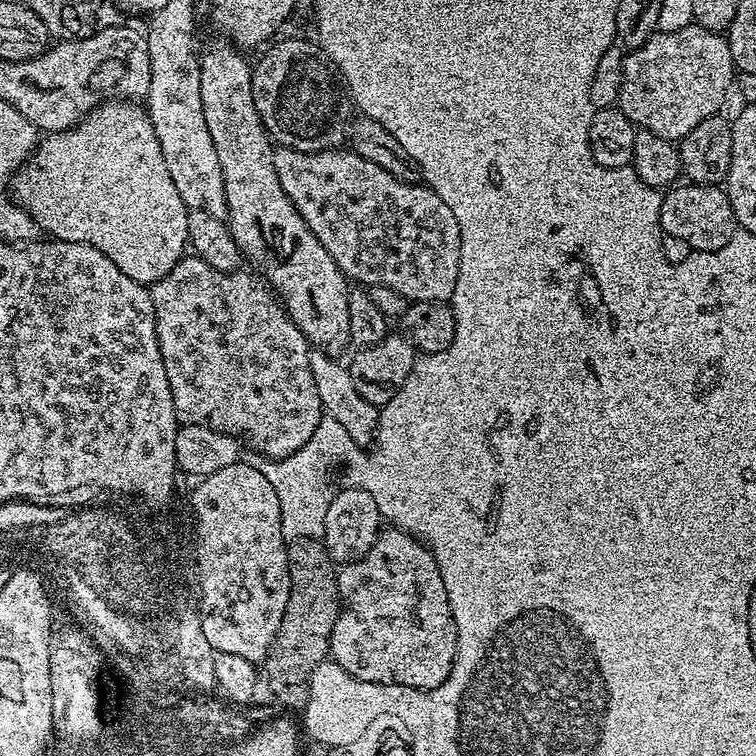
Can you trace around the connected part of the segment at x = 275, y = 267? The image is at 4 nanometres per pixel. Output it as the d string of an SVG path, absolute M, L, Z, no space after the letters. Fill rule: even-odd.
M235 47L228 48L212 48L206 51L200 57L200 85L202 86L202 110L206 114L206 130L210 130L210 138L214 138L214 150L218 150L218 162L222 162L222 178L226 186L226 206L228 207L228 215L226 223L230 234L234 238L234 242L240 248L240 255L245 261L248 260L257 268L255 271L270 285L271 291L282 301L282 307L288 316L296 323L298 330L308 339L309 345L313 349L327 352L329 356L336 358L341 354L340 351L344 347L349 347L352 335L350 334L350 302L348 301L348 293L350 291L349 281L346 279L340 268L332 261L330 254L322 246L322 242L318 242L318 238L314 238L314 234L310 230L310 226L306 226L306 222L302 218L302 214L298 214L298 210L294 206L294 202L290 202L290 198L286 194L286 190L282 190L282 182L278 182L278 174L274 166L273 141L267 132L264 131L264 125L260 122L260 116L256 113L254 106L254 98L252 97L252 70L249 61L244 61L239 56L241 53Z

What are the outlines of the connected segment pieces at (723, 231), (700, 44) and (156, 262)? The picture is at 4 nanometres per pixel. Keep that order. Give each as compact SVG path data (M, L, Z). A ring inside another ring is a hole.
M684 182L667 189L663 198L660 207L660 231L665 236L683 238L684 241L690 242L693 252L722 250L722 246L726 246L726 242L730 242L730 238L738 231L732 203L723 187Z
M695 22L673 32L657 30L641 48L633 48L624 58L624 81L618 107L637 129L645 128L662 138L679 142L698 122L717 115L728 87L734 65L727 39Z
M124 98L105 100L92 109L75 128L49 132L37 143L33 153L12 173L10 195L34 218L37 229L53 240L73 240L89 244L112 258L134 282L153 285L161 274L182 259L180 247L188 244L188 213L166 170L154 126L147 111Z

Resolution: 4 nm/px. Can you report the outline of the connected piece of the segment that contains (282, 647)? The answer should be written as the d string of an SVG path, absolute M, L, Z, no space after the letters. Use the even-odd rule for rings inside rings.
M310 537L288 544L288 569L290 570L290 598L286 614L278 626L278 634L262 665L266 688L276 695L280 704L304 710L310 694L310 678L320 663L327 661L332 647L334 622L340 617L340 591L336 574L338 565L327 553L323 539Z

